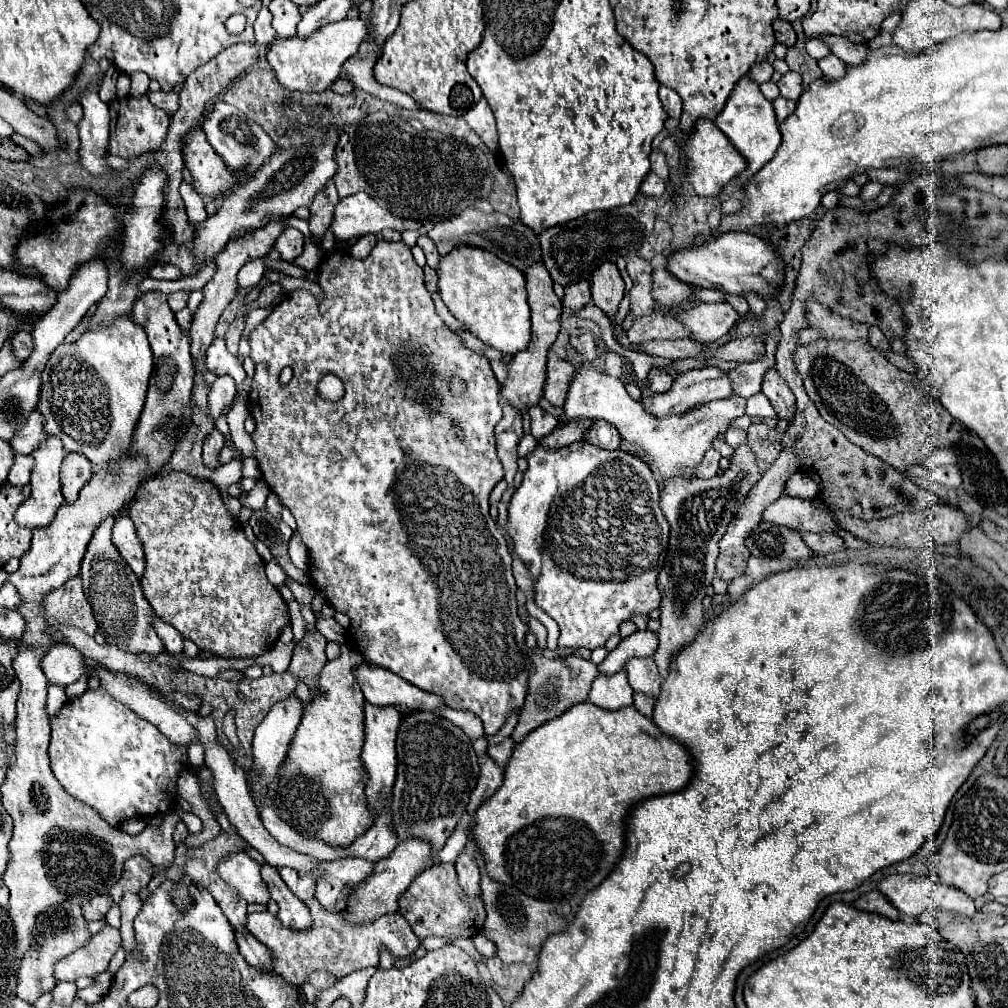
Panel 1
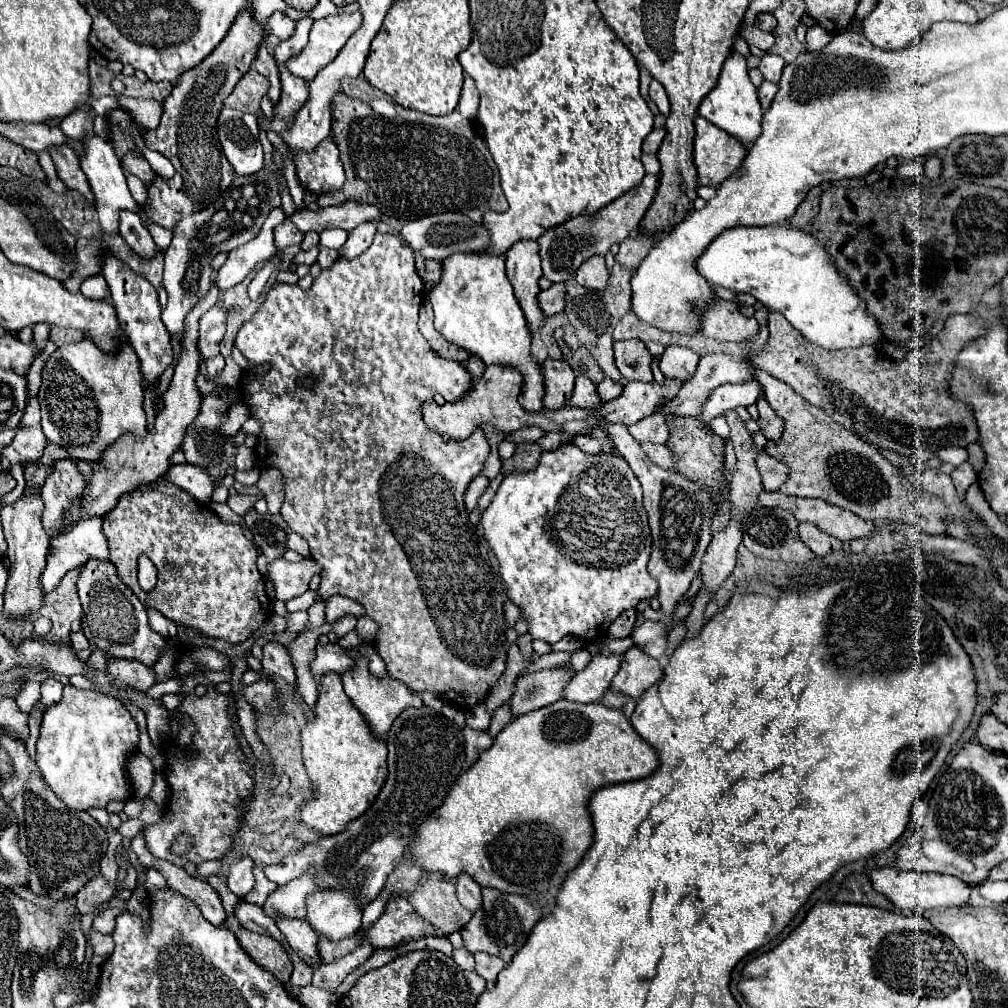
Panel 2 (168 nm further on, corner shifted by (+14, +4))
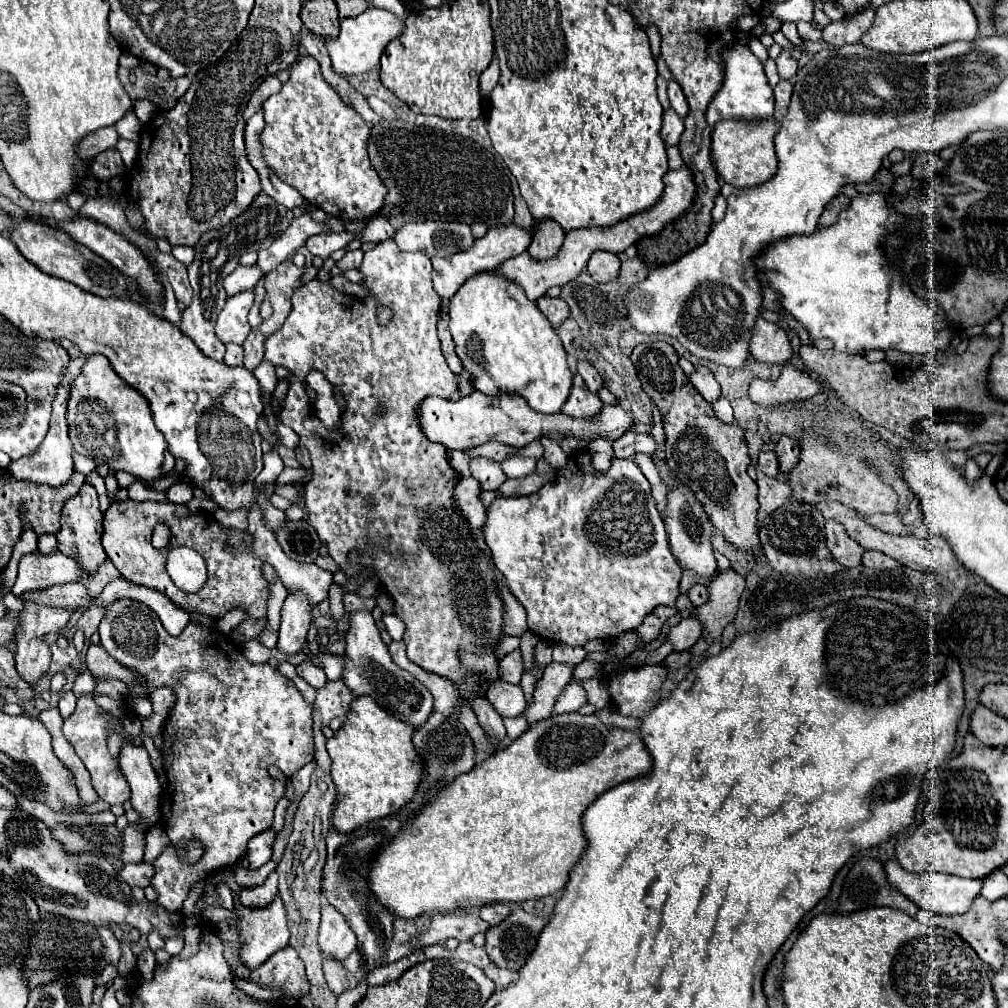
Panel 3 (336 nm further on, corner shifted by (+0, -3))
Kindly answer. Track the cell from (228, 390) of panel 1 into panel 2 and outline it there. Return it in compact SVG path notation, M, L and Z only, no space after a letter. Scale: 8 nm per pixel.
M217 355L217 357L209 359L209 361L205 361L205 365L207 365L209 377L211 377L211 379L217 379L219 373L223 371L223 367L225 367L225 359L223 359L223 355Z

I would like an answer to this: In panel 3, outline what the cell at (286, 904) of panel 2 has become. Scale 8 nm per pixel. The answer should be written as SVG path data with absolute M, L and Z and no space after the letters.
M275 896L273 904L267 908L245 908L235 904L237 910L237 928L239 928L239 958L241 962L253 970L257 966L261 966L267 958L271 958L277 950L283 950L287 946L287 936L289 936L289 928L287 928L287 912L283 906L283 900L279 896Z

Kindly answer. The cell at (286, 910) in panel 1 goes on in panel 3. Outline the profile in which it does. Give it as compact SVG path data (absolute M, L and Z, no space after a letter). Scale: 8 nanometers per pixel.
M323 958L323 970L325 970L325 980L329 988L339 996L351 988L357 986L357 976L349 974L341 962L335 962L331 958Z

